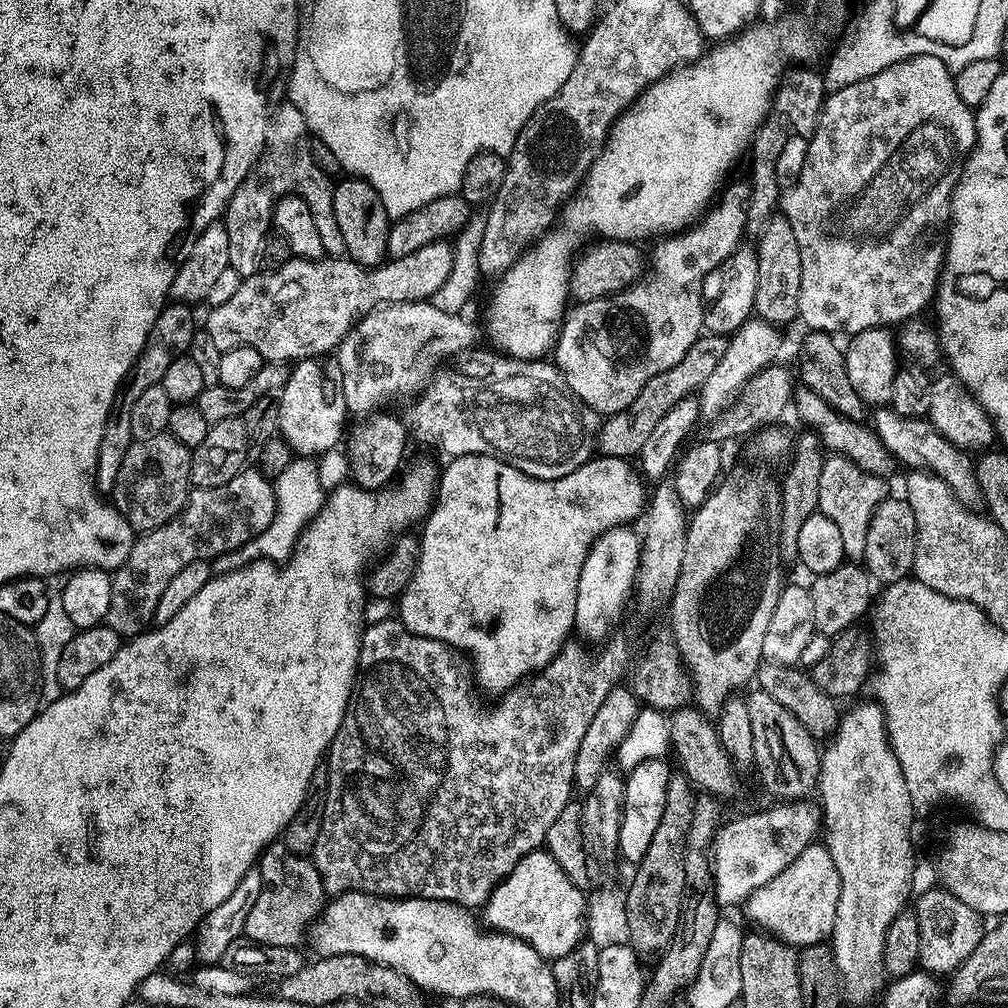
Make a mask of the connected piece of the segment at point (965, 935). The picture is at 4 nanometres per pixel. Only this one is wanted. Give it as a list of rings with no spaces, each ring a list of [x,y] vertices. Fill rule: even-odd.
[[[939,886],[921,894],[914,907],[914,915],[918,922],[918,934],[922,937],[919,967],[933,974],[951,974],[960,968],[962,962],[974,954],[974,946],[982,942],[986,931],[985,921],[979,912]]]

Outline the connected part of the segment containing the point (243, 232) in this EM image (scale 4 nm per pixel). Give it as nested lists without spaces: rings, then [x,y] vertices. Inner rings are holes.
[[[287,102],[275,105],[264,135],[264,149],[260,157],[246,174],[246,178],[234,190],[228,207],[222,213],[222,223],[226,236],[230,238],[229,268],[238,270],[241,278],[257,275],[258,257],[261,253],[262,234],[269,231],[272,223],[274,198],[271,192],[287,190],[291,195],[301,196],[314,214],[314,226],[318,226],[318,238],[322,238],[325,253],[332,258],[345,255],[342,230],[334,219],[333,181],[318,166],[312,156],[310,133],[302,114]],[[277,107],[277,108],[276,108]],[[279,188],[284,188],[280,189]],[[272,196],[272,197],[271,197]]]

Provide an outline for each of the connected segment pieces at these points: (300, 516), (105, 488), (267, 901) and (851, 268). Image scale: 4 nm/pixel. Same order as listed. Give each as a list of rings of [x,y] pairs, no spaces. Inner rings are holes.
[[[312,458],[292,459],[290,466],[286,466],[286,470],[282,470],[282,474],[274,477],[274,487],[276,489],[274,522],[270,522],[270,526],[266,526],[266,530],[262,530],[262,534],[258,534],[240,548],[235,548],[232,552],[224,552],[221,556],[215,557],[211,561],[213,573],[219,574],[238,570],[254,560],[283,562],[295,552],[304,528],[316,517],[326,499],[326,491],[319,477],[317,461]]]
[[[179,302],[165,303],[158,314],[150,334],[146,338],[146,346],[138,354],[132,368],[122,378],[118,390],[114,394],[114,402],[110,406],[110,414],[106,418],[106,426],[102,430],[102,446],[98,446],[98,466],[96,467],[96,483],[101,493],[111,493],[118,478],[118,466],[122,466],[122,458],[126,458],[126,450],[132,445],[132,431],[130,430],[130,413],[134,410],[134,402],[150,386],[160,383],[162,374],[166,374],[170,362],[174,358],[185,355],[192,345],[194,334],[198,330],[196,316],[191,307]]]
[[[273,842],[264,849],[258,861],[258,871],[260,873],[260,893],[258,902],[254,902],[254,906],[250,906],[250,914],[246,914],[244,936],[252,939],[251,943],[256,946],[295,948],[301,943],[299,940],[303,930],[305,933],[306,927],[320,915],[326,903],[322,878],[308,856],[300,856],[292,852],[282,842]]]
[[[924,55],[910,56],[899,61],[897,64],[886,66],[885,69],[882,69],[878,74],[874,74],[873,77],[865,78],[837,92],[829,92],[825,95],[824,105],[820,107],[820,117],[816,123],[816,128],[813,130],[811,136],[807,137],[806,144],[808,144],[808,149],[804,152],[804,161],[800,164],[800,173],[797,174],[796,181],[792,184],[792,189],[790,189],[789,192],[787,189],[782,196],[782,214],[790,222],[790,226],[794,226],[794,235],[798,238],[798,250],[802,250],[802,290],[798,298],[799,323],[804,323],[804,328],[808,330],[824,329],[824,331],[831,334],[839,334],[838,332],[855,334],[867,328],[899,326],[903,324],[905,320],[919,317],[921,313],[923,313],[920,311],[922,311],[927,304],[929,307],[929,305],[933,303],[936,295],[936,283],[940,280],[940,268],[944,265],[944,249],[948,247],[948,230],[952,219],[952,191],[956,189],[960,171],[964,169],[964,161],[967,160],[969,154],[972,152],[973,145],[976,144],[976,113],[973,109],[966,106],[966,102],[962,102],[962,98],[958,98],[954,73],[938,58]]]

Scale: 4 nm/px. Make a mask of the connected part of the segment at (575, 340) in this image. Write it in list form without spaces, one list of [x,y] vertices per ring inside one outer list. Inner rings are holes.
[[[729,183],[723,189],[718,203],[699,223],[671,238],[661,239],[657,243],[660,245],[656,248],[654,264],[656,273],[652,277],[649,275],[643,281],[644,288],[633,286],[625,291],[617,292],[611,298],[586,300],[569,307],[564,324],[560,327],[560,336],[556,340],[554,363],[564,375],[564,381],[568,383],[570,390],[574,390],[576,397],[583,404],[600,413],[601,417],[607,418],[626,410],[626,406],[630,406],[630,402],[634,402],[634,398],[642,394],[642,386],[646,386],[646,382],[650,382],[654,374],[662,370],[670,370],[670,366],[682,362],[686,350],[690,350],[690,346],[694,346],[694,342],[705,331],[704,276],[710,275],[716,267],[717,271],[728,263],[733,252],[741,247],[743,240],[740,239],[746,236],[748,227],[746,205],[750,199],[749,185],[747,183],[731,184]],[[639,300],[641,306],[644,307],[644,312],[632,308]]]

